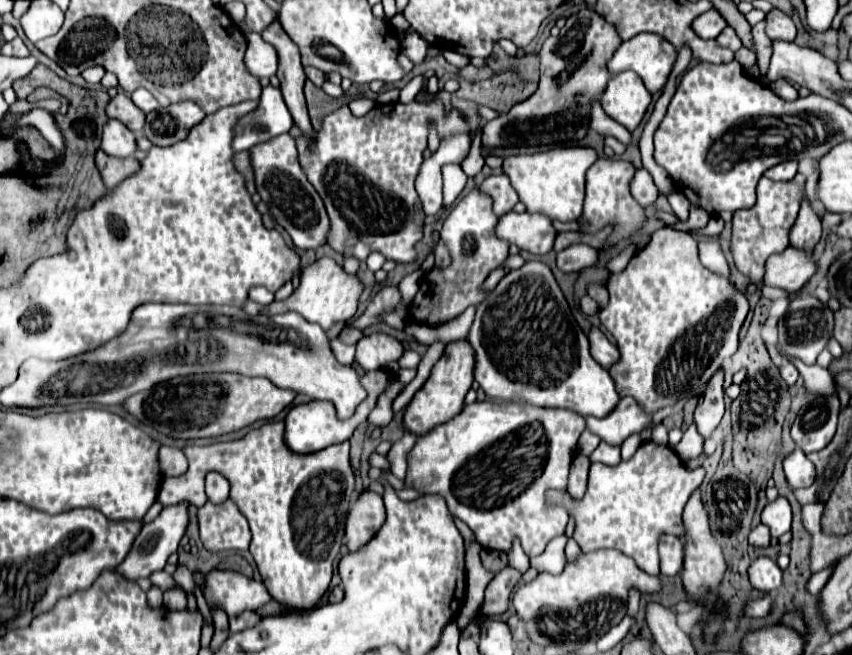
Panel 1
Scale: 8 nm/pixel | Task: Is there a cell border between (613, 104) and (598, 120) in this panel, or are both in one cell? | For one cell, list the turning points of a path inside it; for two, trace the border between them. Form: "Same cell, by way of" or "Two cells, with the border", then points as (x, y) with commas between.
Two cells, with the border (600, 102), (601, 107), (611, 119), (614, 119), (631, 132)

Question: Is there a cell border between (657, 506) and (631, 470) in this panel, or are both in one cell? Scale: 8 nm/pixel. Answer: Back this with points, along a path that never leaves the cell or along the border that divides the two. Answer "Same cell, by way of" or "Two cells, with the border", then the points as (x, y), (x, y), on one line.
Same cell, by way of (637, 490)

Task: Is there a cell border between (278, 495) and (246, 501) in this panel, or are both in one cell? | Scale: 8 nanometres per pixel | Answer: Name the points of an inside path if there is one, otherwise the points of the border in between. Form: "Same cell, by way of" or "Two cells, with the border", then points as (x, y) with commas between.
Same cell, by way of (262, 490)

